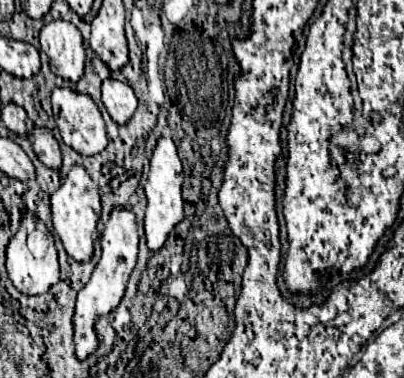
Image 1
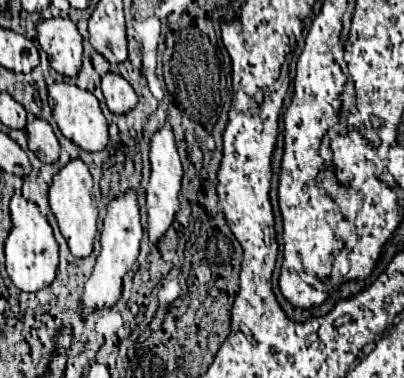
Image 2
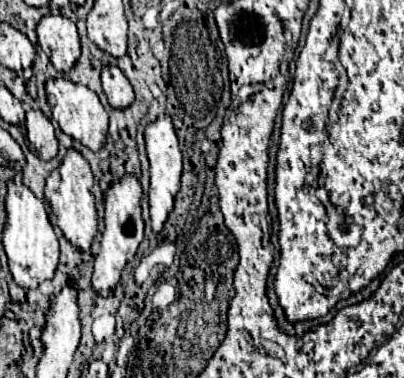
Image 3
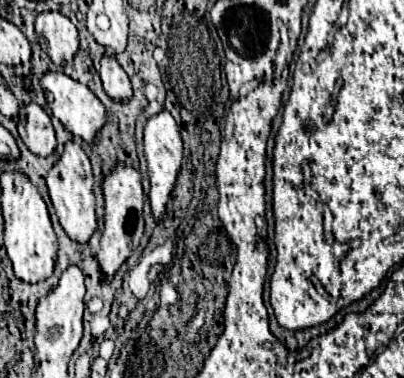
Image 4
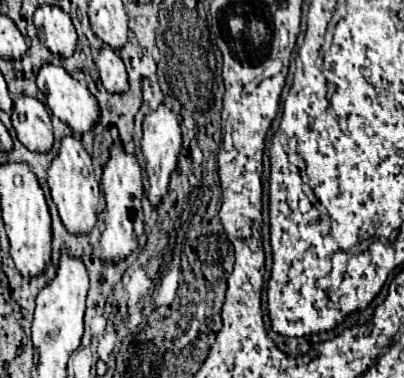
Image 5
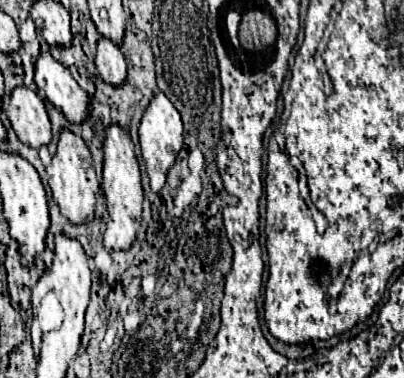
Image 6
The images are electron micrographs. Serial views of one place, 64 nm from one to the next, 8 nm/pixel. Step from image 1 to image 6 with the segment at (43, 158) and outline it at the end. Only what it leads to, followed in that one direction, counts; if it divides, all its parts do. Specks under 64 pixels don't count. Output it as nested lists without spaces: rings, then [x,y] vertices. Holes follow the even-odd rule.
[[[20,86],[12,92],[6,116],[16,132],[16,136],[24,144],[32,144],[32,148],[48,146],[52,140],[50,120],[44,106],[44,98],[40,98],[36,92],[28,90],[26,86]]]

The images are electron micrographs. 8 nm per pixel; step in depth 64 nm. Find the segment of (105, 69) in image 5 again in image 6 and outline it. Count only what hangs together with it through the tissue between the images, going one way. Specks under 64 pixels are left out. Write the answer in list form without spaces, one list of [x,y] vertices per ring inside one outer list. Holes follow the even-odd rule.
[[[100,38],[96,50],[96,68],[106,84],[120,86],[126,80],[126,60],[116,44]]]

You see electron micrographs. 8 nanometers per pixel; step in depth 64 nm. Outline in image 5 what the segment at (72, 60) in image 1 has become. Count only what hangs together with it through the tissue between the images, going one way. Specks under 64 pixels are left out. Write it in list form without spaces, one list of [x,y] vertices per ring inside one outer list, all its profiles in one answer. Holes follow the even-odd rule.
[[[42,6],[34,14],[40,42],[56,56],[68,58],[76,50],[76,28],[66,12],[58,6]]]

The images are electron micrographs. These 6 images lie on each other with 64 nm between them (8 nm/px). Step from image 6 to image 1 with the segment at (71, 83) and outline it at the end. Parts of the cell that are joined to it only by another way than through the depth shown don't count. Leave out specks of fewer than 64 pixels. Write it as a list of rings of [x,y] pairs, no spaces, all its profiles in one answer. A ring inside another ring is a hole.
[[[56,88],[52,92],[52,108],[54,108],[56,126],[60,130],[64,144],[74,148],[78,154],[94,156],[94,154],[100,154],[108,146],[108,136],[106,136],[102,114],[88,94],[78,94],[70,88]]]

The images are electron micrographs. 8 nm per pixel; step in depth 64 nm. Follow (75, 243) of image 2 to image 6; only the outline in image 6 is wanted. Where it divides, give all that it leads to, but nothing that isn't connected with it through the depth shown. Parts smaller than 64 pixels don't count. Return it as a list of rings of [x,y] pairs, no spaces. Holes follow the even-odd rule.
[[[70,130],[60,132],[58,140],[58,152],[54,154],[50,166],[46,166],[48,174],[48,186],[52,188],[52,198],[60,206],[62,216],[68,218],[70,224],[88,224],[94,220],[94,204],[96,204],[96,194],[100,190],[100,182],[94,174],[92,166],[92,156],[84,140]]]

